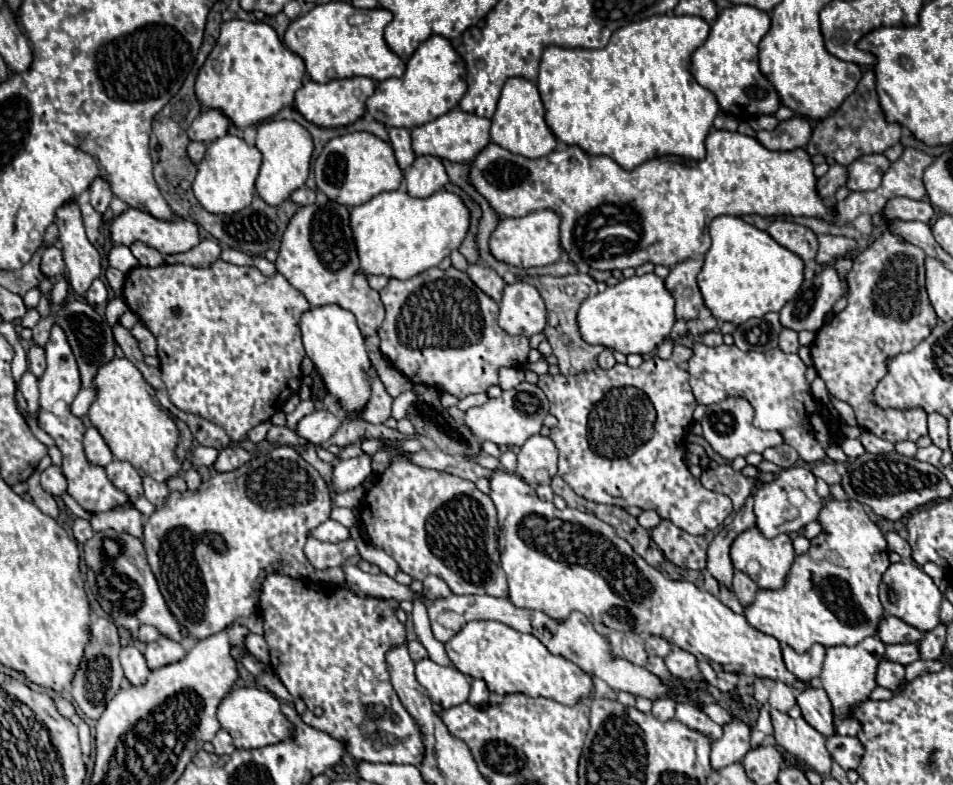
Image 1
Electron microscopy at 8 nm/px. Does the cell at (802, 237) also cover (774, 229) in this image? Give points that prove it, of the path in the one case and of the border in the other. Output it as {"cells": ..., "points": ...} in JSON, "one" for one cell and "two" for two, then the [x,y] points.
{"cells":"one","points":[[784,240]]}

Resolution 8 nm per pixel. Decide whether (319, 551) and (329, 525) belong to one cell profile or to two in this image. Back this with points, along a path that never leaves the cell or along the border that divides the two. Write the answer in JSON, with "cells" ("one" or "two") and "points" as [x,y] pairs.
{"cells":"two","points":[[309,536],[313,536],[314,538],[316,538],[316,540],[320,540],[320,542],[329,543],[340,543],[352,537]]}

